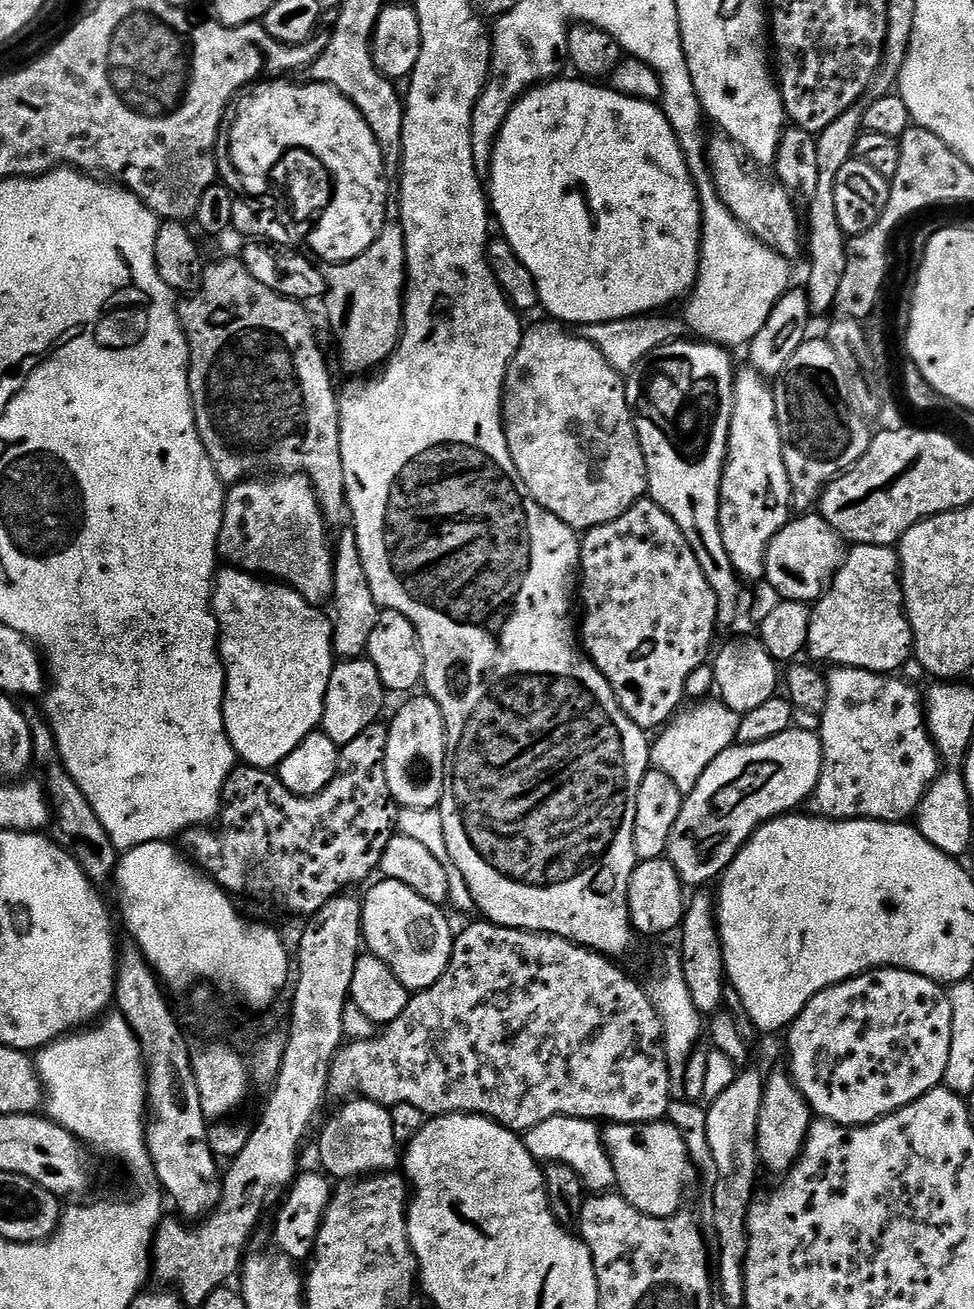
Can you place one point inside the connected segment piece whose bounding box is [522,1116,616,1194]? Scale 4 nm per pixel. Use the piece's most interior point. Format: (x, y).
(577, 1143)

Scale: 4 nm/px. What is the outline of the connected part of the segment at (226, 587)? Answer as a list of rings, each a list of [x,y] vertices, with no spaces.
[[[224,566],[216,573],[214,587],[212,589],[212,608],[216,611],[216,621],[220,623],[220,661],[224,664],[224,725],[226,734],[230,738],[232,748],[237,757],[245,765],[262,768],[265,770],[275,769],[306,738],[310,733],[321,727],[324,719],[324,703],[326,702],[326,686],[330,686],[330,674],[334,667],[334,653],[332,651],[332,626],[333,621],[323,616],[321,609],[311,604],[302,594],[298,594],[283,582],[273,582],[268,578],[246,572],[242,568]]]

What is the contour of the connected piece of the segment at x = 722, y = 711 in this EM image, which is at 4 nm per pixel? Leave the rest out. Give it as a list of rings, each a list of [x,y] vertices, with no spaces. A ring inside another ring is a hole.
[[[712,701],[699,703],[694,710],[684,714],[679,713],[657,735],[657,740],[655,737],[649,751],[651,767],[666,774],[684,795],[693,792],[698,779],[718,754],[735,745],[741,715],[725,707],[722,702]]]

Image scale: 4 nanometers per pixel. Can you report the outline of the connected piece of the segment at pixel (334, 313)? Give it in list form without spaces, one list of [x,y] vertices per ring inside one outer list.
[[[385,223],[380,237],[358,258],[334,264],[326,272],[322,304],[328,307],[328,324],[340,347],[340,360],[356,376],[367,368],[376,370],[396,350],[404,326],[404,293],[408,259],[404,231],[399,223]]]

